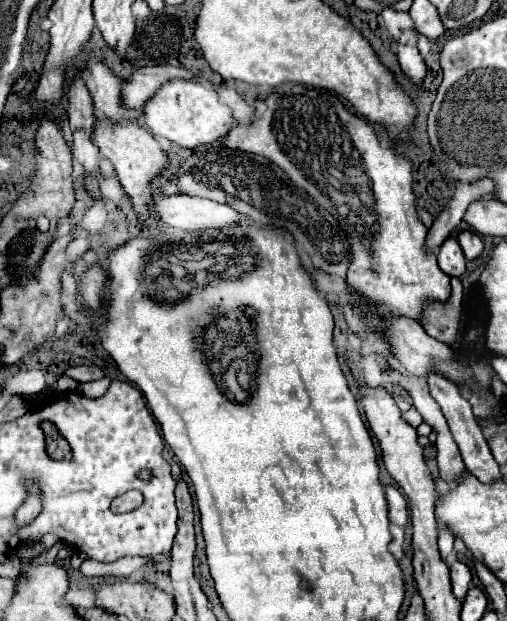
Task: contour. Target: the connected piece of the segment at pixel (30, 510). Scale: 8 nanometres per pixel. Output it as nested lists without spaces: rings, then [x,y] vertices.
[[[35,486],[29,488],[29,498],[27,502],[17,510],[17,522],[27,524],[31,522],[37,514],[41,512],[41,500],[39,500],[39,490]]]

